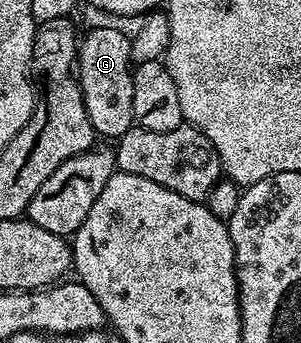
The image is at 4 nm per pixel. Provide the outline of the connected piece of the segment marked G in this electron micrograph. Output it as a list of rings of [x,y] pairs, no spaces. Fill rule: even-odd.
[[[94,28],[78,41],[76,61],[78,85],[84,94],[88,120],[99,137],[117,138],[135,127],[132,110],[134,74],[130,59],[130,36],[118,28]]]

